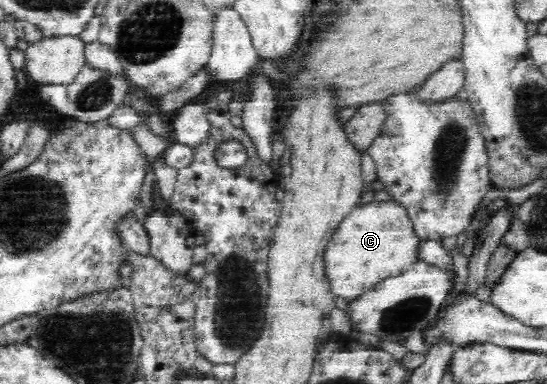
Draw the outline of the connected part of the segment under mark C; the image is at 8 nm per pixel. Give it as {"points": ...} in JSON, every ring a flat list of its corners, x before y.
{"points":[[374,200,358,205,334,228,324,246,322,266,331,294,341,305,353,303,388,276,398,276,402,268,418,260,418,242,404,207,398,203]]}

